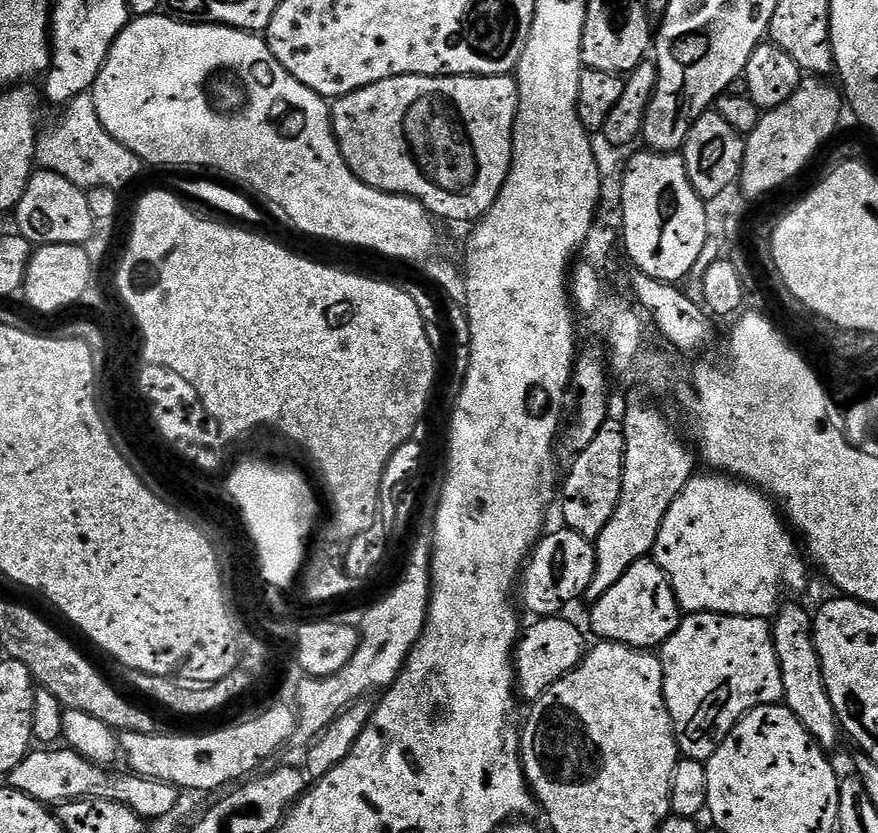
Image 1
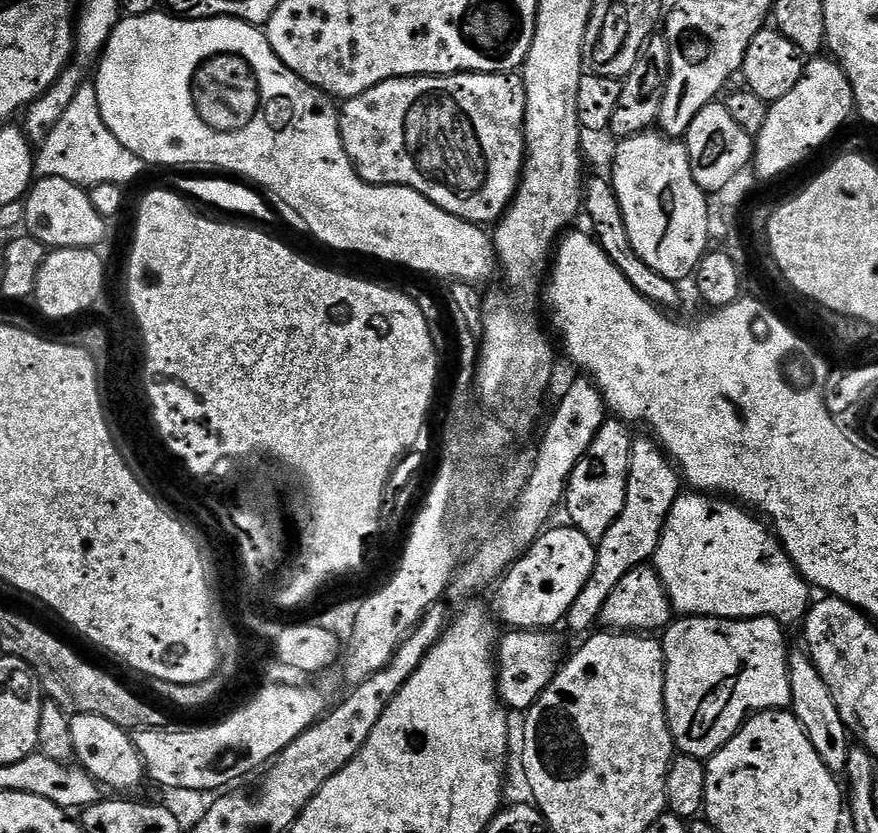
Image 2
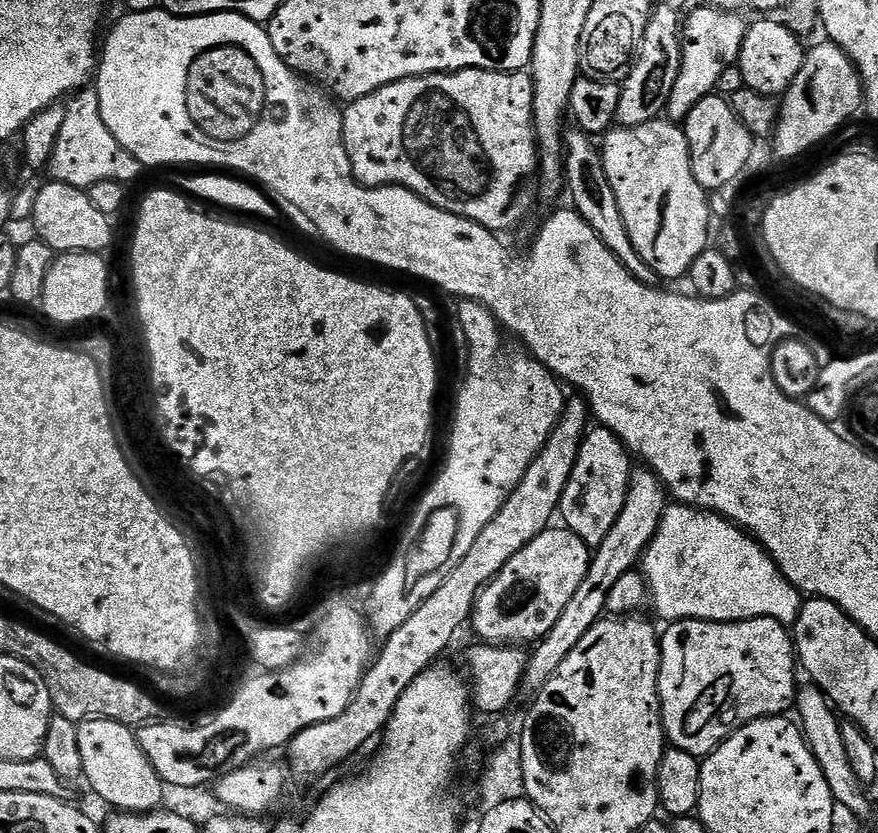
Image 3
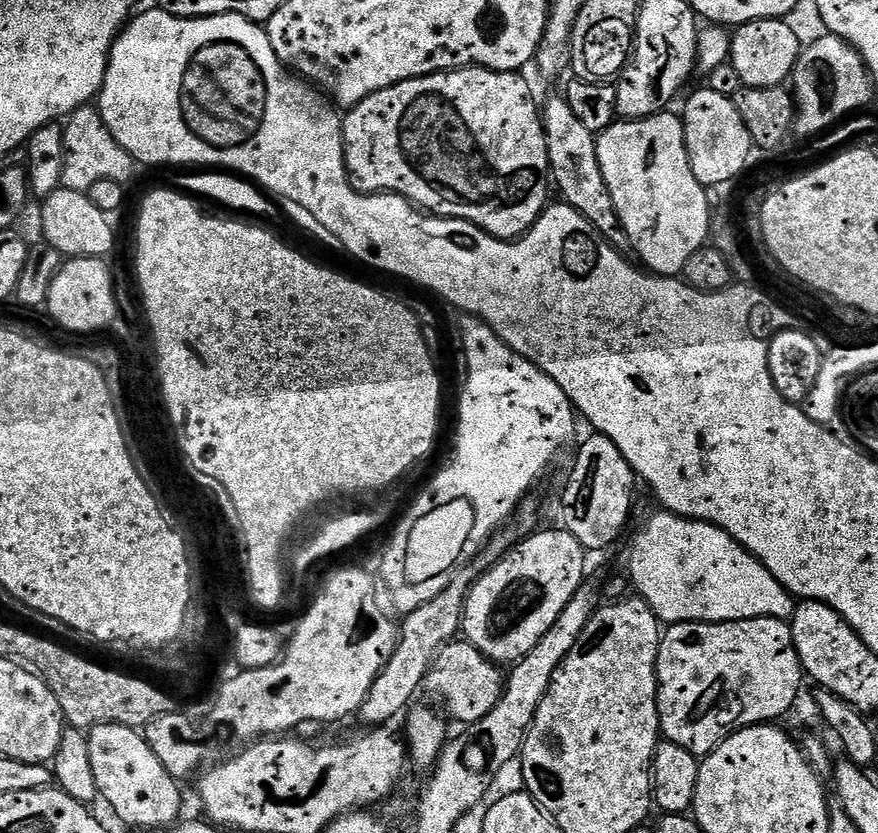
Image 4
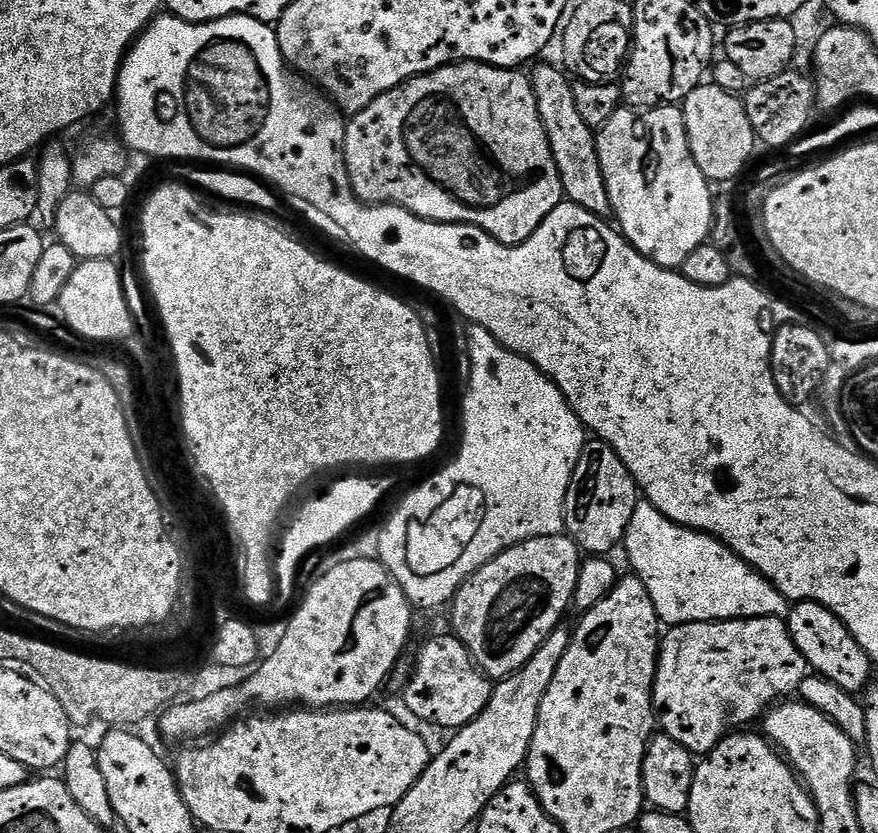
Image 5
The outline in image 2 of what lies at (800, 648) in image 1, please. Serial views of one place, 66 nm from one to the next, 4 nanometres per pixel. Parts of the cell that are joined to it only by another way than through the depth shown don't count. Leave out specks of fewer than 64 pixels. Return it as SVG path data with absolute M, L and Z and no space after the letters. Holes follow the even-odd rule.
M793 651L788 658L788 673L790 674L790 694L792 695L792 707L790 709L793 716L798 718L798 722L806 730L806 738L810 738L810 743L814 745L814 750L818 750L818 758L826 762L826 766L833 774L844 774L848 770L848 749L850 747L850 733L847 726L843 724L842 715L834 704L834 698L830 690L823 681L822 674L815 668L815 662L808 655L807 651Z

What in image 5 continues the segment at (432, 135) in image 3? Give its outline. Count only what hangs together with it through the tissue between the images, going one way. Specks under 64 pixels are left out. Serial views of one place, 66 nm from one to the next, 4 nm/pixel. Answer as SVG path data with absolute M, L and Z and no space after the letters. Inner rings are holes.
M461 62L448 64L444 68L436 68L422 76L414 76L405 80L394 90L384 92L366 110L347 121L344 130L344 165L352 183L352 193L365 204L397 204L398 207L412 212L424 220L436 220L439 224L473 224L486 234L490 234L498 242L515 246L526 242L542 222L558 205L565 203L562 190L562 178L558 174L558 166L554 162L554 154L550 150L550 142L546 138L546 130L542 126L542 118L538 114L538 102L532 89L531 79L523 76L523 71L510 68L495 68L493 64L477 64Z

